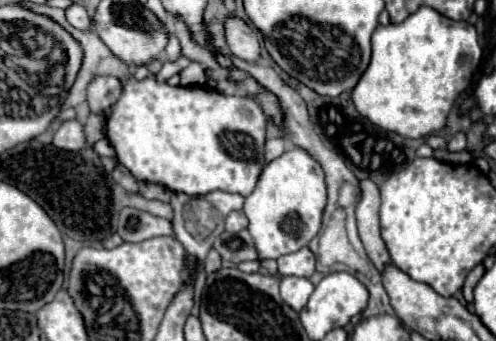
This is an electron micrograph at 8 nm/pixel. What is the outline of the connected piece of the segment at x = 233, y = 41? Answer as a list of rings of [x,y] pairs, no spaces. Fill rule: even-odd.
[[[228,16],[224,22],[224,32],[226,32],[226,44],[234,56],[246,62],[254,62],[260,56],[258,38],[242,18]]]

